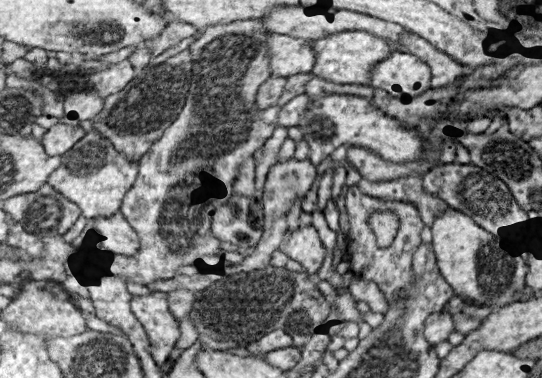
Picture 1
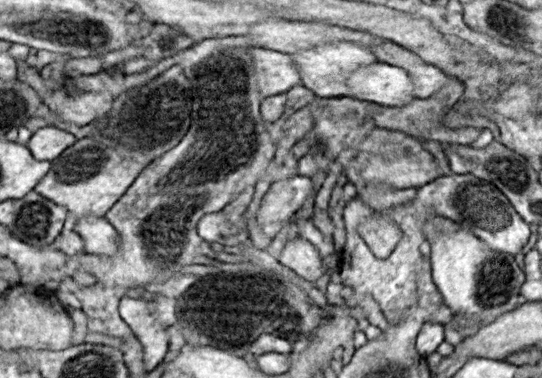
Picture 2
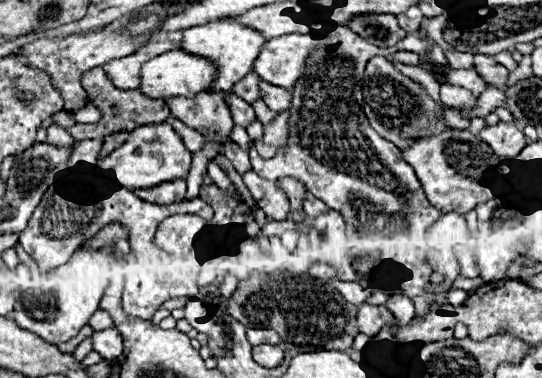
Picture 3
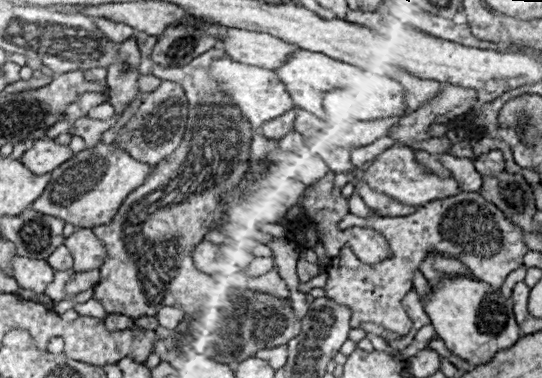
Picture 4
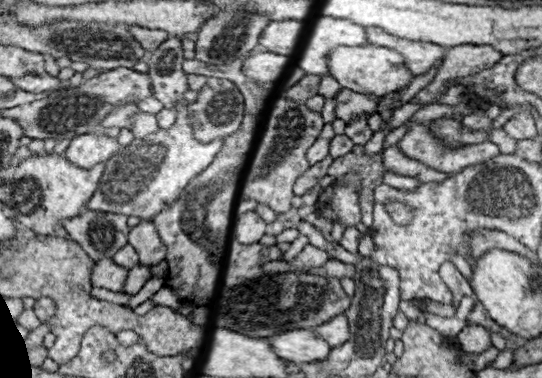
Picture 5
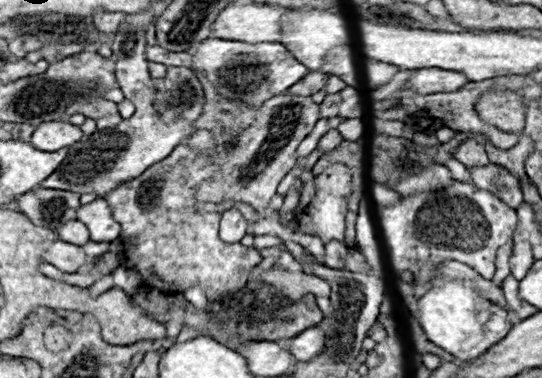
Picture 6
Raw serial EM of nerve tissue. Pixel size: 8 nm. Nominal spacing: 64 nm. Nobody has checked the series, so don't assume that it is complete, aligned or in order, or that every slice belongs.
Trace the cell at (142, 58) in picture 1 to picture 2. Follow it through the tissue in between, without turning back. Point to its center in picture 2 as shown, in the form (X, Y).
(138, 64)

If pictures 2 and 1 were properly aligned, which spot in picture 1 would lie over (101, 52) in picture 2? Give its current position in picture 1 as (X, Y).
(114, 49)

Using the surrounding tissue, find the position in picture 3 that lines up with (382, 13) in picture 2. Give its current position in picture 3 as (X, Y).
(168, 0)

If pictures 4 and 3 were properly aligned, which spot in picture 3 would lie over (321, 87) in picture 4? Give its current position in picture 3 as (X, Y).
(229, 50)

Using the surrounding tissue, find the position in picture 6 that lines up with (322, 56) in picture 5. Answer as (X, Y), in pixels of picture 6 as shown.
(335, 56)

